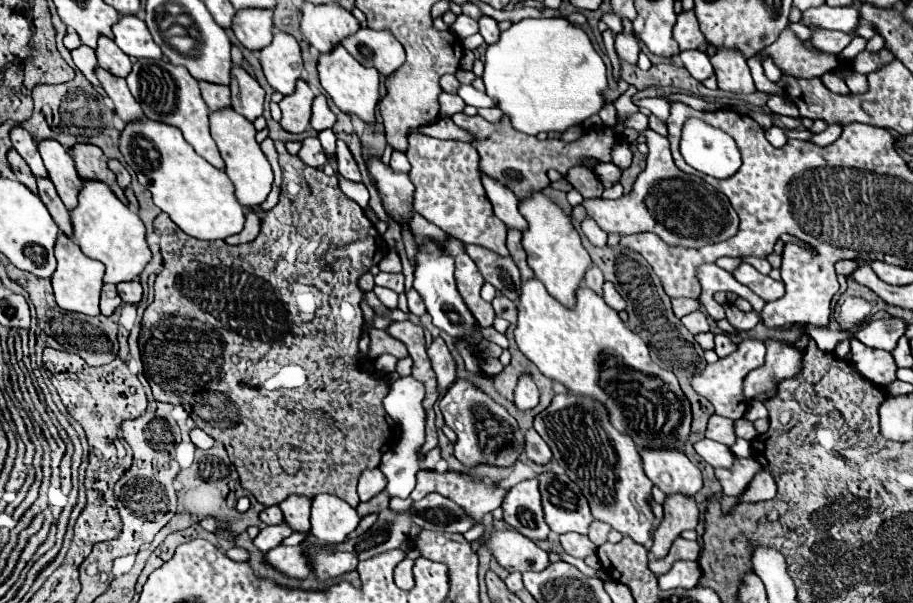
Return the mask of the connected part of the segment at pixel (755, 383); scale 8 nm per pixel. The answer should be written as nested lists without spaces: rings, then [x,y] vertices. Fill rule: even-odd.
[[[772,339],[767,340],[765,345],[766,365],[750,371],[744,379],[746,399],[754,399],[754,395],[766,393],[780,381],[796,377],[796,373],[800,373],[802,351],[794,349],[794,345],[782,345]]]

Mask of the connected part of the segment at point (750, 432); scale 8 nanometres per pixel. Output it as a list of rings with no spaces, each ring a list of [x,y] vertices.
[[[742,417],[742,419],[736,421],[736,437],[742,437],[742,439],[752,441],[756,435],[758,435],[758,431],[754,429],[754,425],[748,419]]]

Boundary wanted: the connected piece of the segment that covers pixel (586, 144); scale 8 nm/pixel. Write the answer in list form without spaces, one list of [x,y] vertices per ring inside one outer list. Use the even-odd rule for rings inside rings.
[[[456,113],[452,115],[452,121],[474,133],[476,135],[476,143],[474,147],[478,149],[480,155],[480,169],[498,179],[500,183],[508,185],[516,197],[528,197],[532,191],[540,191],[548,185],[548,177],[546,171],[548,169],[556,169],[562,177],[568,175],[568,171],[576,165],[584,165],[584,161],[598,161],[598,163],[610,163],[612,161],[612,149],[618,141],[616,133],[610,127],[600,127],[600,129],[590,129],[590,133],[584,133],[582,137],[578,137],[572,143],[564,143],[562,139],[536,139],[530,135],[524,135],[516,129],[512,129],[512,123],[508,123],[508,115],[502,115],[502,119],[498,123],[490,123],[486,119],[482,119],[480,115],[476,117],[468,117],[464,113]]]

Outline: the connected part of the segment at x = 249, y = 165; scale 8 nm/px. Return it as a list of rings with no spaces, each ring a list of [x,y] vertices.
[[[222,109],[216,113],[210,113],[210,129],[212,129],[212,139],[216,141],[220,155],[226,163],[226,175],[236,187],[236,199],[240,201],[240,205],[256,207],[262,201],[266,201],[272,189],[272,169],[260,145],[254,139],[256,137],[254,125],[246,121],[242,115],[238,115],[234,109]]]

